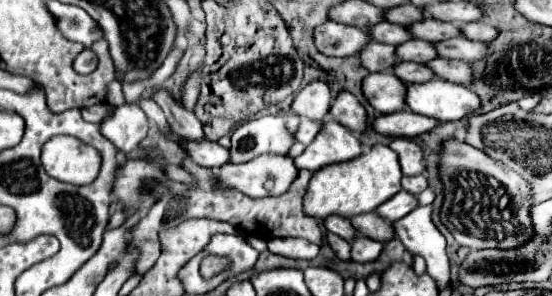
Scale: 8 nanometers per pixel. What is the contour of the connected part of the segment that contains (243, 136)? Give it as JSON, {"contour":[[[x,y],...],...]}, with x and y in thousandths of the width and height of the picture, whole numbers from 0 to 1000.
{"contour":[[[480,389],[437,416],[418,456],[418,551],[444,551],[473,517],[524,517],[534,449],[516,429],[509,389]]]}

